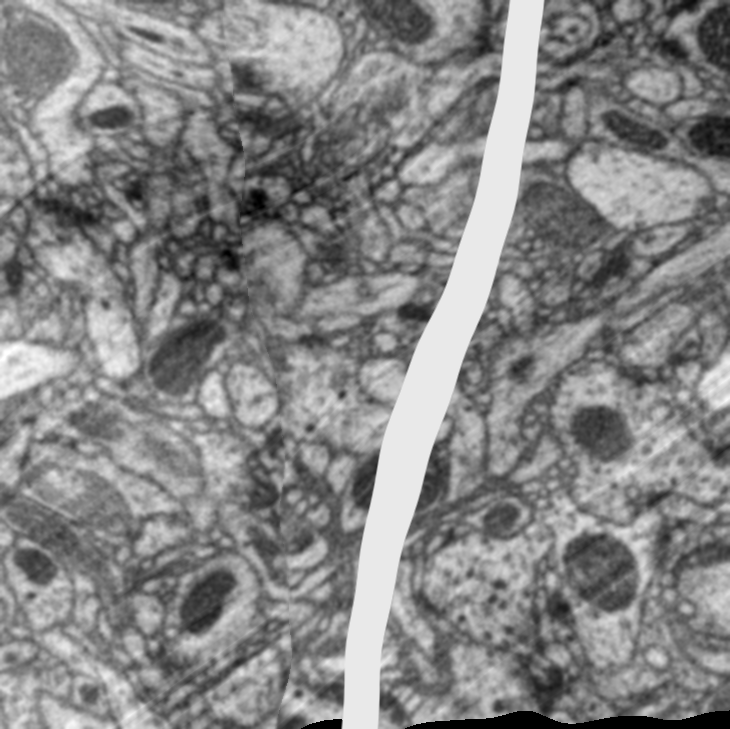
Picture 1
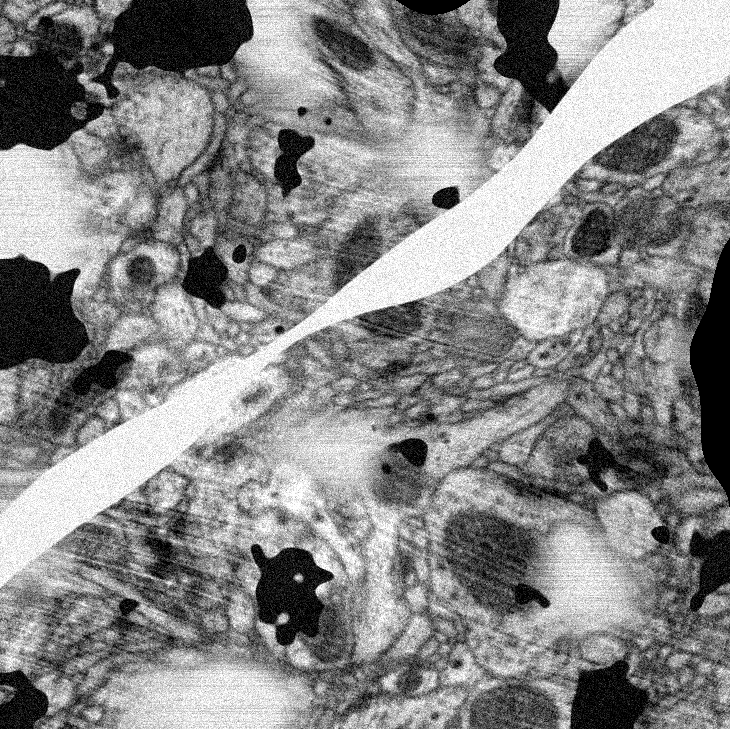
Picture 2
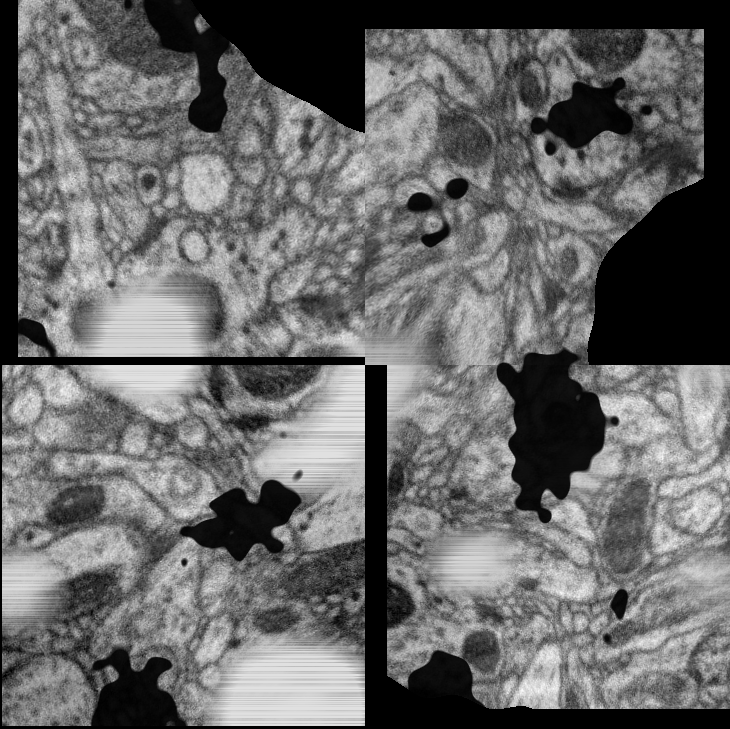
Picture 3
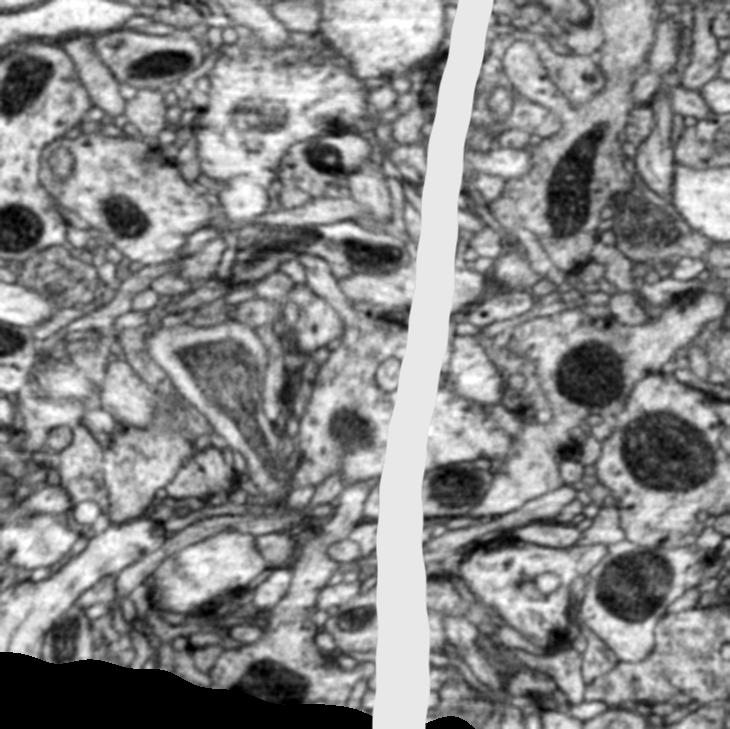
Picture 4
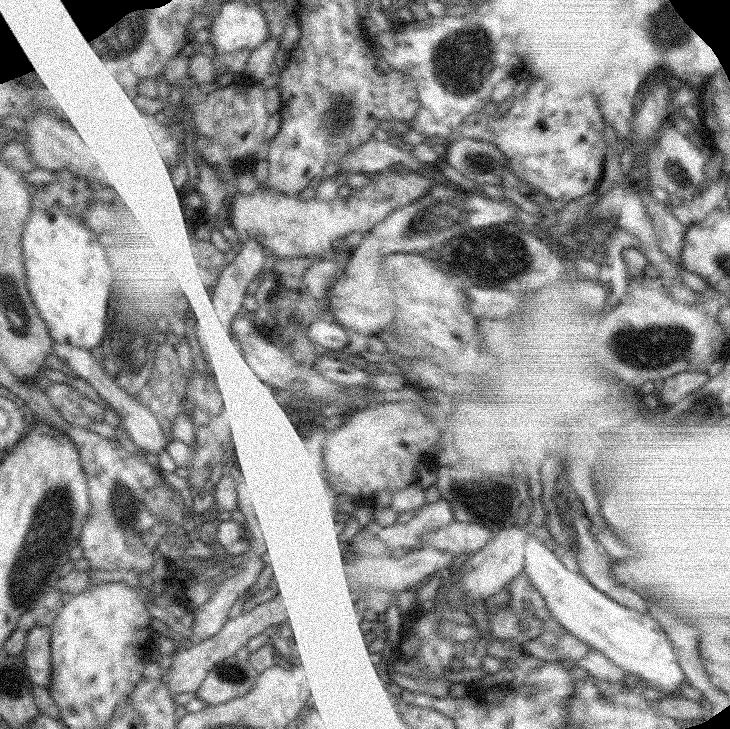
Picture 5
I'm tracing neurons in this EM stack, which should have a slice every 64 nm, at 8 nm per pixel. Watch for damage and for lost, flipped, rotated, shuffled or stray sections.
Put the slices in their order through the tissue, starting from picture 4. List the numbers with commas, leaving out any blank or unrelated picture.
4, 2, 3, 1, 5

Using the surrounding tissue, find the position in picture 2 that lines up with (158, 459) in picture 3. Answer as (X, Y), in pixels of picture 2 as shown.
(447, 95)

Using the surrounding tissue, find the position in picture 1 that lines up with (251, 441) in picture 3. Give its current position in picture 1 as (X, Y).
(651, 54)

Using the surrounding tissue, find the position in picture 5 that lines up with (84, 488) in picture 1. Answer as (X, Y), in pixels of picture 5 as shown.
(607, 490)

